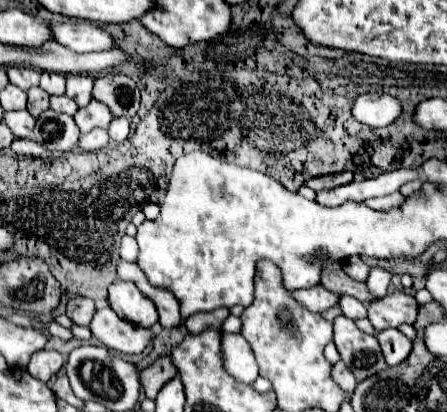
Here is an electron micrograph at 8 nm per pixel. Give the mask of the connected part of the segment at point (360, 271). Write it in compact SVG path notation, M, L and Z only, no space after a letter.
M351 256L351 260L347 260L347 274L351 274L355 280L367 280L369 266L359 256Z

